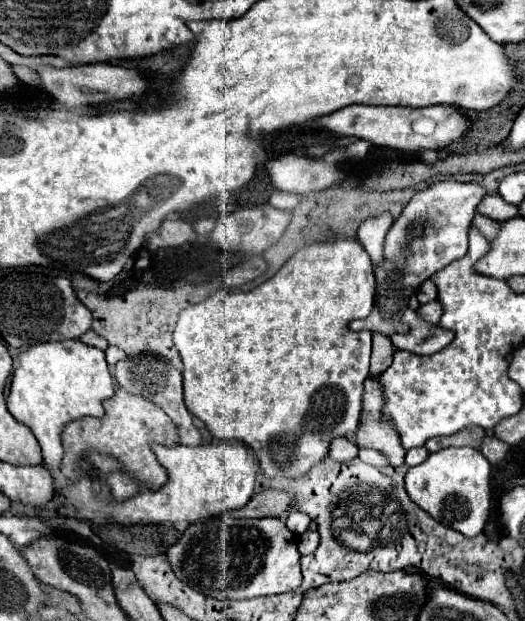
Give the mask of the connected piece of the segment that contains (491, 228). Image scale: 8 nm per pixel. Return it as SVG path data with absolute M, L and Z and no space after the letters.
M476 213L476 217L474 217L474 221L472 221L480 231L482 231L482 235L486 237L486 239L494 239L496 235L498 235L498 231L500 231L500 223L498 221L494 221L494 219L490 219L490 217L484 217L484 215L478 215Z

